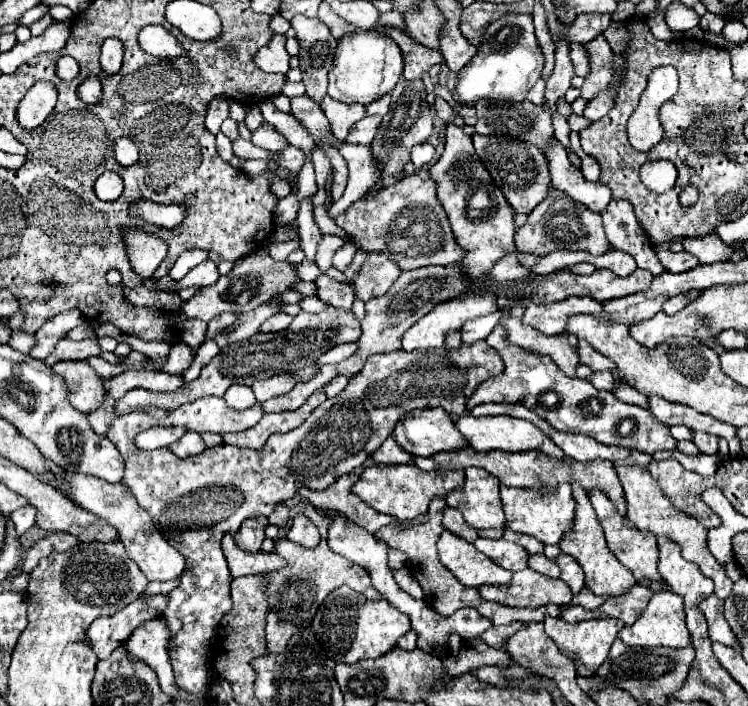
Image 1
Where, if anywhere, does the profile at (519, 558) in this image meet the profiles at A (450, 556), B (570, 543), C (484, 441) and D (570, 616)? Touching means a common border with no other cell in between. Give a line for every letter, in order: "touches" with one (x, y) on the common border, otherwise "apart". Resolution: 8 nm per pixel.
A: touches (491, 559)
B: apart
C: apart
D: apart

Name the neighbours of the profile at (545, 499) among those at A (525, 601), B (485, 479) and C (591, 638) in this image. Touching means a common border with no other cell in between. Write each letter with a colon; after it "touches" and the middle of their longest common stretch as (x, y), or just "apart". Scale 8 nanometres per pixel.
A: apart
B: touches (502, 506)
C: apart

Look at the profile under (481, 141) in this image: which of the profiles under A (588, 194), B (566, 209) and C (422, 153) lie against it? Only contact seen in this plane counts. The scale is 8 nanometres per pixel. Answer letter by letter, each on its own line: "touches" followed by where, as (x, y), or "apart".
A: touches (548, 168)
B: touches (542, 201)
C: apart

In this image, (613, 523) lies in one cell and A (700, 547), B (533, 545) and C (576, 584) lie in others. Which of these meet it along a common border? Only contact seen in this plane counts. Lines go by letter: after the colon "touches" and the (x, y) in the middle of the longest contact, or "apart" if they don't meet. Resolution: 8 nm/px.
A: touches (639, 529)
B: apart
C: apart

